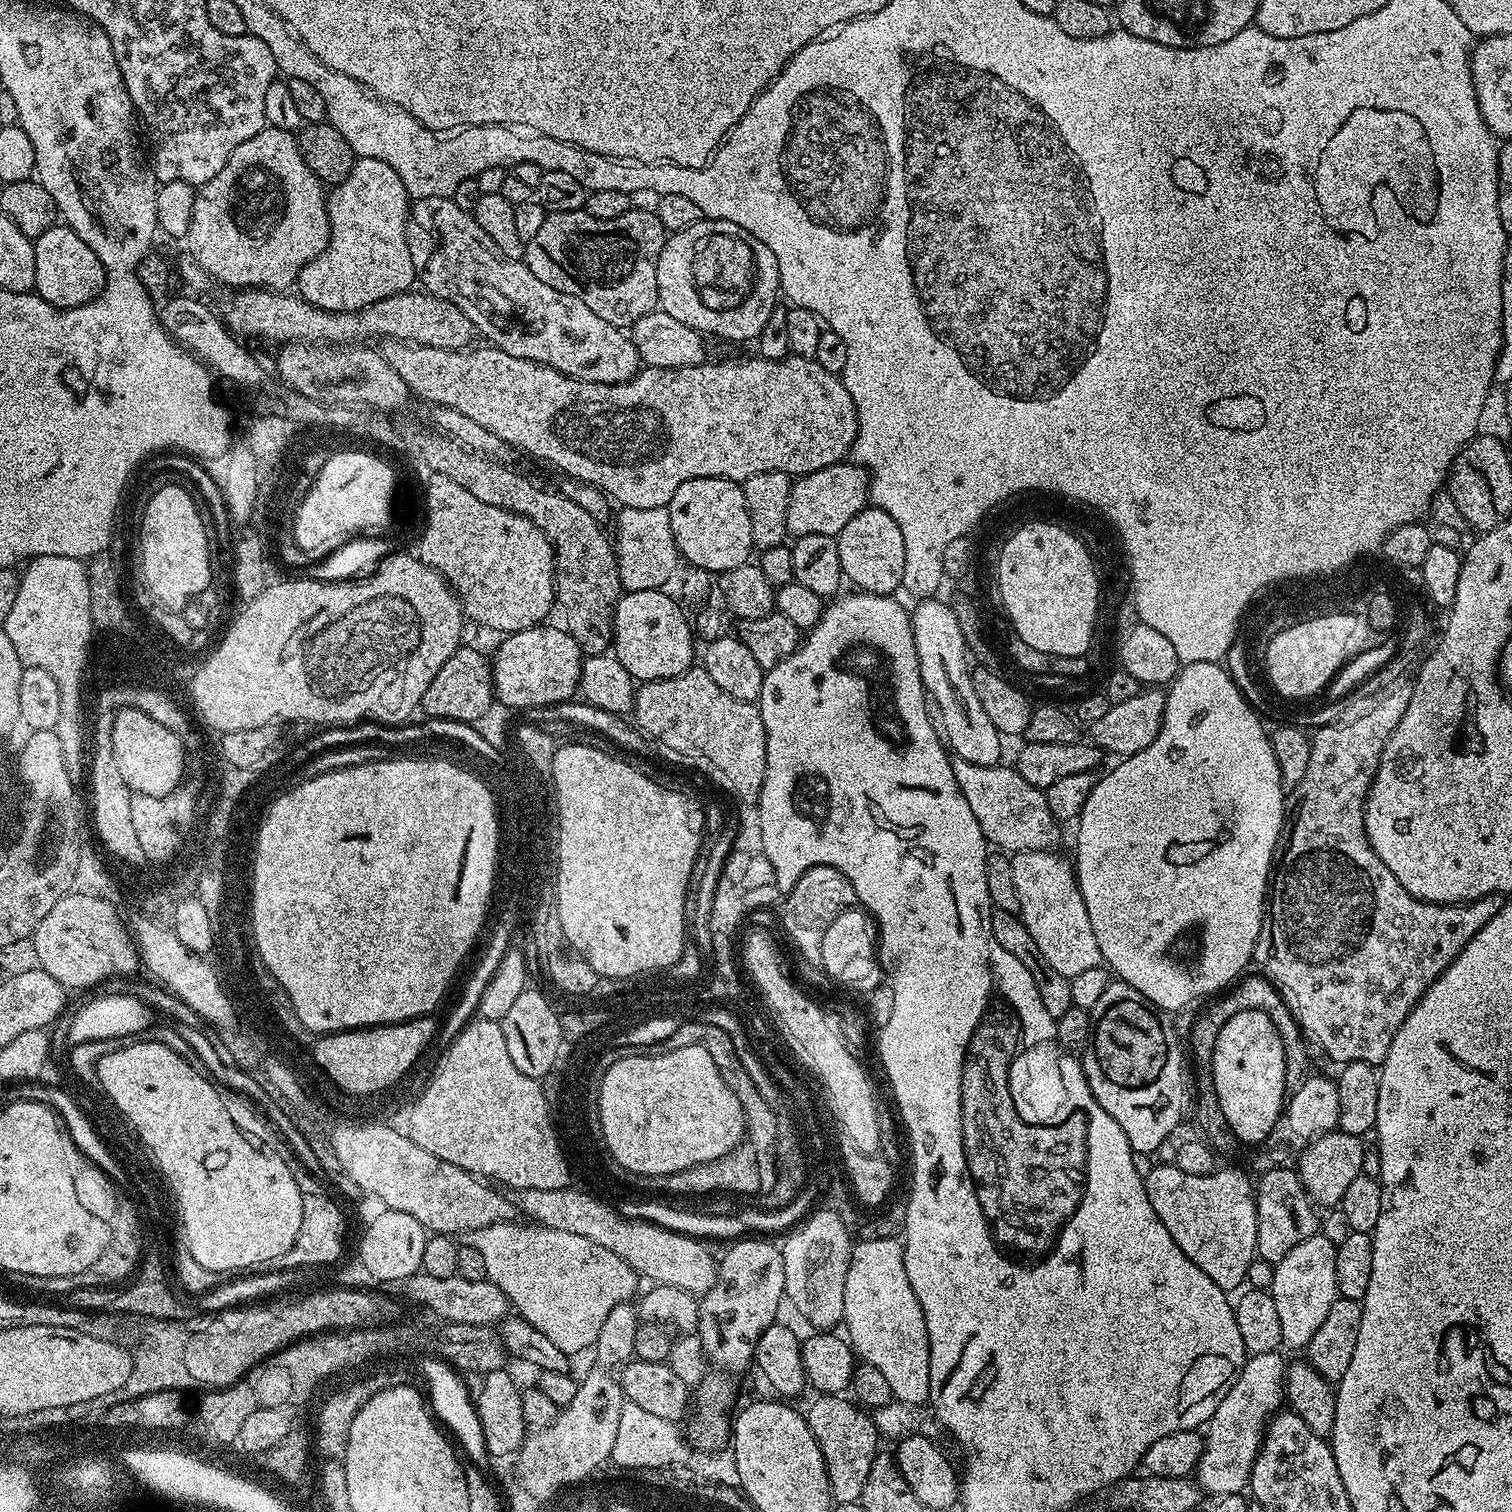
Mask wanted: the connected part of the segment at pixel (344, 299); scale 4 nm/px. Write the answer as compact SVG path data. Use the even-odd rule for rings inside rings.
M359 157L356 163L352 165L352 169L346 174L340 184L335 185L327 193L328 202L328 225L330 226L330 234L328 235L328 244L320 254L315 256L308 264L302 266L302 270L298 274L295 287L298 289L298 295L301 300L305 300L308 304L318 306L327 312L357 312L360 308L370 306L374 302L378 302L382 298L390 298L399 292L409 291L413 287L412 279L417 279L418 264L412 261L412 252L408 249L408 228L410 229L410 197L406 186L402 186L402 182L398 178L398 174L394 174L394 170L390 170L390 166L386 162L378 162L378 158Z

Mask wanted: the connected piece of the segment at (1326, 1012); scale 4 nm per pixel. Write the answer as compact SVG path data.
M1397 683L1389 687L1381 696L1384 697L1373 708L1366 709L1361 716L1356 716L1353 720L1345 719L1343 722L1328 724L1311 733L1310 762L1306 766L1306 775L1302 777L1302 782L1298 782L1298 786L1289 788L1286 792L1284 825L1280 828L1280 837L1272 855L1270 903L1266 908L1266 927L1256 942L1254 953L1254 964L1260 967L1257 968L1259 975L1267 978L1276 987L1278 994L1282 994L1286 1006L1300 1024L1300 1031L1309 1041L1317 1040L1321 1050L1330 1059L1337 1060L1337 1065L1340 1066L1350 1062L1366 1062L1373 1066L1383 1064L1390 1050L1390 1042L1394 1042L1394 1034L1398 1034L1398 1026L1406 1022L1406 1018L1414 1010L1422 994L1426 994L1426 990L1447 970L1450 962L1458 958L1458 954L1470 942L1470 938L1474 938L1474 934L1478 934L1478 930L1482 930L1482 926L1486 926L1490 918L1500 913L1500 908L1505 902L1505 897L1500 894L1483 896L1477 900L1471 900L1468 904L1431 904L1425 900L1419 900L1408 893L1402 886L1402 882L1394 878L1394 874L1390 874L1390 866L1386 866L1386 862L1382 862L1382 858L1374 854L1364 825L1364 804L1368 800L1368 791L1372 788L1372 779L1376 777L1376 766L1380 763L1384 743L1390 738L1390 734L1394 734L1394 726L1398 726L1398 722L1403 721L1406 706L1410 706L1411 683Z

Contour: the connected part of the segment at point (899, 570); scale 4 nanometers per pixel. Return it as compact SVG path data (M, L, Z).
M869 506L863 508L842 530L835 536L836 545L838 546L838 559L842 562L842 570L846 577L847 583L855 586L861 592L873 592L879 596L890 596L903 585L904 571L906 570L906 546L902 543L902 530L886 510Z

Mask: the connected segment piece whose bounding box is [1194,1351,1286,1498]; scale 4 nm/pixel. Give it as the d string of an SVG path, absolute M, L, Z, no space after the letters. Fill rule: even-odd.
M1279 1351L1249 1355L1245 1359L1244 1367L1236 1373L1236 1380L1230 1386L1226 1398L1218 1402L1218 1406L1207 1417L1208 1432L1203 1433L1204 1449L1200 1455L1200 1461L1196 1463L1194 1479L1205 1493L1213 1492L1213 1497L1229 1496L1235 1492L1243 1493L1249 1487L1252 1479L1252 1464L1258 1458L1260 1446L1264 1442L1264 1429L1268 1421L1281 1411L1285 1403L1284 1398L1284 1373L1286 1360L1280 1357Z

